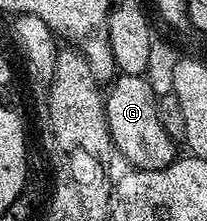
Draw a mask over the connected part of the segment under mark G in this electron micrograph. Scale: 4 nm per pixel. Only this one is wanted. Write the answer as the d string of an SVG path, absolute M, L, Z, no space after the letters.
M119 74L110 86L112 86L110 91L108 89L105 92L104 102L106 104L106 120L110 130L110 140L114 142L115 152L119 156L123 155L130 162L129 166L131 168L140 171L155 171L172 165L174 160L179 158L180 147L176 140L164 129L164 125L160 121L159 96L154 94L152 85L148 85L145 75Z

